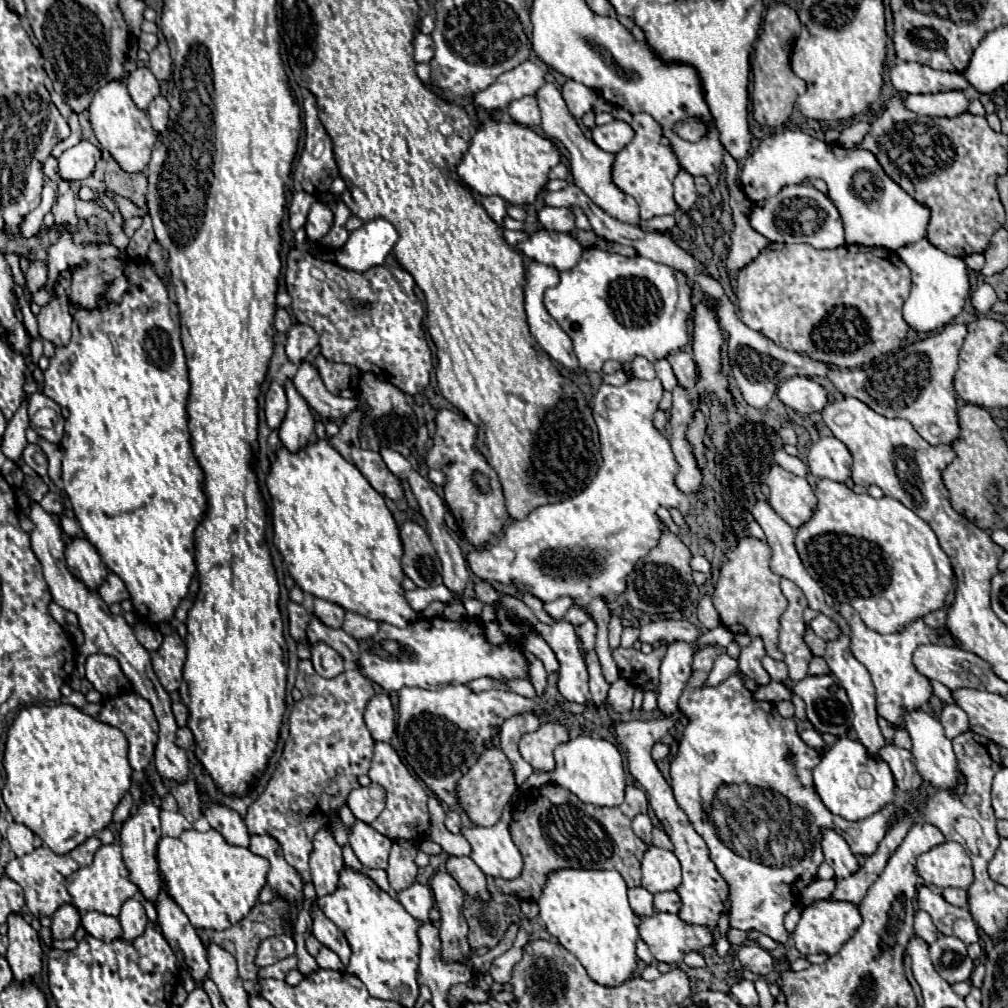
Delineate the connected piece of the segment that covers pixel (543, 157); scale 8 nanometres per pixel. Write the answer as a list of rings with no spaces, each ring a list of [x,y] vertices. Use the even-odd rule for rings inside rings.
[[[490,121],[480,125],[472,137],[470,149],[458,165],[458,175],[480,195],[498,195],[512,205],[530,205],[544,191],[548,173],[558,163],[560,151],[548,137],[514,121]]]

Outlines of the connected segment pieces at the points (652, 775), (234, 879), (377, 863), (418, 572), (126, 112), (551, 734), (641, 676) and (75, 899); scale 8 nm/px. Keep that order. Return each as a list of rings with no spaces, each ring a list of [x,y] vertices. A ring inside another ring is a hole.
[[[676,711],[671,716],[656,719],[656,721],[626,721],[626,723],[616,723],[616,733],[618,733],[618,741],[624,745],[624,751],[628,755],[628,771],[646,789],[648,803],[650,803],[652,811],[656,813],[656,817],[660,819],[660,823],[664,825],[664,831],[668,833],[670,841],[674,843],[674,855],[678,857],[678,861],[682,865],[682,885],[676,889],[678,895],[680,895],[680,899],[682,899],[682,907],[680,907],[680,913],[678,915],[686,923],[696,923],[696,925],[710,927],[714,931],[716,941],[718,941],[720,939],[720,931],[718,931],[718,925],[716,923],[718,923],[718,917],[726,909],[726,903],[728,903],[728,895],[730,895],[728,883],[718,873],[716,865],[712,863],[712,859],[708,855],[708,847],[706,847],[704,839],[690,825],[686,813],[676,803],[670,785],[666,783],[666,779],[658,771],[654,759],[650,757],[652,745],[664,733],[668,733],[679,722],[681,717],[682,711]]]
[[[188,829],[180,837],[162,837],[158,841],[158,867],[170,897],[188,915],[196,929],[228,929],[250,913],[262,887],[270,863],[250,849],[228,845],[220,833]]]
[[[354,821],[354,825],[350,827],[348,843],[352,845],[354,853],[358,855],[364,867],[368,869],[374,869],[374,867],[386,869],[388,867],[388,855],[390,855],[392,841],[384,837],[382,833],[378,833],[372,825],[364,821]]]
[[[404,523],[400,527],[404,557],[402,567],[406,577],[410,577],[418,587],[442,585],[442,563],[430,543],[428,533],[418,523]]]
[[[110,81],[106,87],[98,89],[88,107],[88,117],[96,133],[96,139],[104,149],[110,151],[110,155],[122,167],[122,171],[132,175],[142,173],[146,169],[152,157],[152,147],[156,143],[156,133],[148,121],[148,115],[140,111],[130,99],[124,81]]]
[[[546,723],[538,727],[534,733],[526,733],[520,741],[522,757],[534,767],[534,771],[550,773],[554,769],[554,749],[556,745],[568,741],[568,731],[564,725]]]
[[[660,645],[649,654],[644,654],[636,649],[622,649],[618,647],[612,651],[620,675],[628,679],[632,685],[642,687],[644,691],[648,689],[658,689],[658,667],[666,653],[666,646]]]
[[[118,843],[102,845],[96,851],[94,861],[88,867],[82,867],[76,873],[68,875],[66,887],[68,887],[68,893],[72,895],[72,905],[80,913],[98,911],[98,913],[106,913],[106,915],[114,915],[114,917],[118,917],[122,903],[138,893],[136,885],[132,885],[132,881],[128,881],[128,869],[124,869],[124,861],[122,861]]]

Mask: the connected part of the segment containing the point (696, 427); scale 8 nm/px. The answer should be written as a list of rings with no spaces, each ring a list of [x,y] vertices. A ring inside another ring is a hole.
[[[696,411],[696,413],[694,413],[694,421],[692,421],[692,425],[690,425],[686,437],[688,437],[688,441],[690,441],[692,447],[694,447],[694,453],[696,453],[696,457],[698,457],[698,467],[700,467],[700,469],[704,469],[704,465],[706,465],[704,445],[702,445],[704,433],[706,433],[706,419],[704,419],[702,411]]]

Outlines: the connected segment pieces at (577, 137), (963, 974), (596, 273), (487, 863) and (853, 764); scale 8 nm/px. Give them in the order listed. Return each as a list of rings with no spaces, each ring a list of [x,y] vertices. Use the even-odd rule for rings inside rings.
[[[546,83],[538,93],[536,93],[536,99],[538,99],[538,105],[540,105],[540,111],[542,111],[542,129],[546,135],[550,135],[552,139],[560,139],[564,143],[564,147],[568,149],[570,153],[570,171],[572,171],[572,177],[574,177],[574,183],[598,205],[602,207],[608,215],[624,221],[624,223],[630,223],[630,225],[638,225],[640,221],[640,215],[638,215],[638,203],[634,201],[634,197],[622,193],[614,181],[612,181],[612,165],[614,165],[614,159],[616,155],[614,153],[606,153],[602,151],[592,139],[588,139],[584,135],[584,131],[580,129],[578,121],[572,117],[572,113],[568,111],[560,91],[552,85],[552,83]]]
[[[940,935],[930,945],[930,959],[934,963],[934,969],[942,979],[946,979],[950,985],[968,981],[974,961],[970,965],[970,957],[966,951],[966,945],[958,937],[946,937]]]
[[[592,247],[584,249],[582,259],[574,269],[560,273],[560,283],[554,289],[546,291],[544,303],[548,313],[572,339],[580,367],[584,371],[600,371],[604,361],[608,359],[624,363],[636,355],[642,355],[654,363],[658,359],[668,357],[672,351],[684,349],[684,345],[690,341],[688,335],[688,319],[692,313],[690,297],[692,287],[688,285],[688,277],[684,277],[684,273],[640,255],[624,257]]]
[[[506,809],[494,827],[476,825],[462,831],[472,845],[472,861],[490,877],[516,879],[524,869],[522,855],[508,831],[510,821],[512,815],[510,809]]]
[[[840,737],[824,755],[822,761],[814,769],[814,787],[822,799],[822,803],[838,817],[846,821],[860,821],[894,799],[894,777],[884,759],[874,759],[864,749],[860,741],[852,741],[848,737]]]

